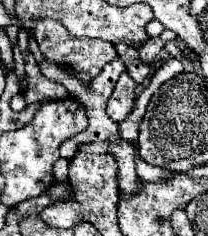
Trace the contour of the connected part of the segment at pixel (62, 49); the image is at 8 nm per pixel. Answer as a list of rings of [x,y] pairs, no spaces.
[[[49,18],[35,22],[35,38],[37,38],[41,54],[47,60],[71,66],[73,70],[89,72],[91,76],[97,76],[103,70],[105,64],[109,64],[117,58],[117,52],[115,52],[113,44],[109,44],[105,40],[99,40],[99,38],[75,38],[67,32],[67,28],[63,28],[63,24],[59,24],[57,20],[49,20]]]

